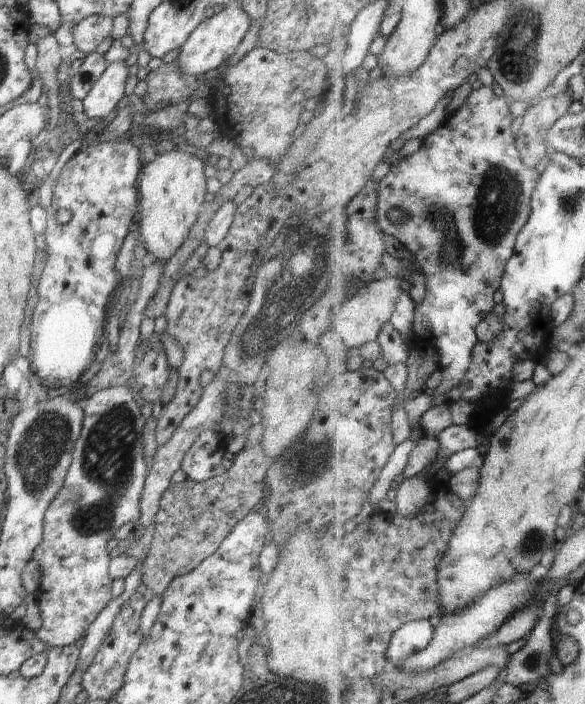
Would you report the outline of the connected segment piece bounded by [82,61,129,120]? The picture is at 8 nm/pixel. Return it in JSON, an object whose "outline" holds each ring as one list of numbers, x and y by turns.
{"outline":[[124,61,107,66,98,82,82,100,84,114,88,119,105,120,110,112,118,108,118,103,126,95,128,71,129,68]]}

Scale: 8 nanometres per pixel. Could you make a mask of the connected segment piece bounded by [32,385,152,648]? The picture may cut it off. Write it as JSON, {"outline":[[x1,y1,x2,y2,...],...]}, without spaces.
{"outline":[[126,385,116,386,96,392,85,400,82,431,72,450,64,486,50,502,44,516,42,543,36,546,32,560,38,564,41,573,40,588,34,595,40,607,42,626,35,631,35,636,48,648,71,646,79,638,87,636,89,626,112,600,108,542,124,524,140,518,140,498,152,461,144,458,142,432,146,421,137,399,132,397,132,391]]}

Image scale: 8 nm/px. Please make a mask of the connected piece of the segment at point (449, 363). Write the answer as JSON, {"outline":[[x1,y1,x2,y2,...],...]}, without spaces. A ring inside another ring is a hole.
{"outline":[[477,85,469,97,466,104,462,105,459,110,445,120,439,129,432,134,428,135,422,142,421,149,402,160,398,166,394,166,390,170,390,174,384,178,382,182,382,198,380,198,380,210,378,210,378,222,382,222,382,228,390,234,390,236,396,236,400,238,414,254,414,258,424,272,427,283,427,295,422,304,417,306,416,310,416,340,420,344,421,348,432,346,438,350,440,354,440,367,444,373,445,380,441,382,441,385,435,390,436,395,443,395,453,388,457,388,458,384,468,376,470,368,472,368,472,360,474,360,474,350,479,344,479,336,477,334,478,328,485,322,485,319,493,314,494,308,496,308,496,292,502,289,503,279,510,260,517,254,517,241,522,230,529,225,530,218,533,217,533,196,537,192,537,188,542,180,544,167,534,168,534,166,528,166,526,160,522,157,521,147,518,145,517,136,514,136,512,132,512,126,514,126,514,114,510,110,509,98,504,95,498,96,494,92,493,86,481,86],[392,208,402,208,402,210,410,210,410,222,406,226,396,226,392,220,390,220,390,210]]}

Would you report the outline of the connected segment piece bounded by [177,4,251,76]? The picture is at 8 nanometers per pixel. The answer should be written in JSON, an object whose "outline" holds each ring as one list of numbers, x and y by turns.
{"outline":[[234,4,219,8,218,14,204,19,182,44,177,58,180,70,188,76,202,76,222,66,236,52,250,27,250,18,242,8]]}

